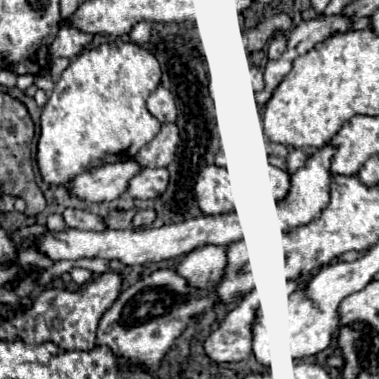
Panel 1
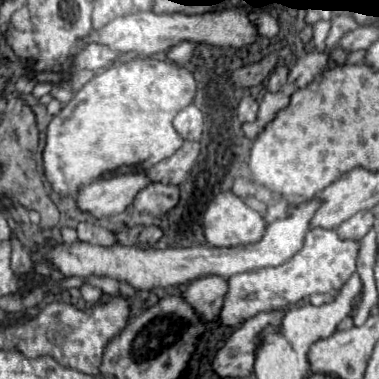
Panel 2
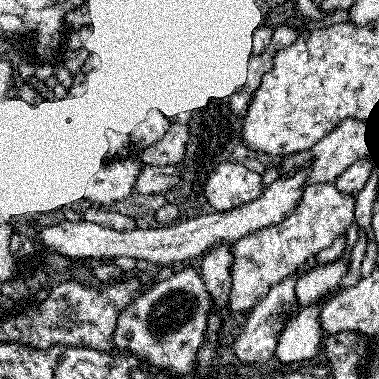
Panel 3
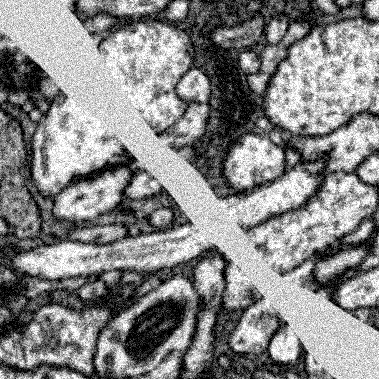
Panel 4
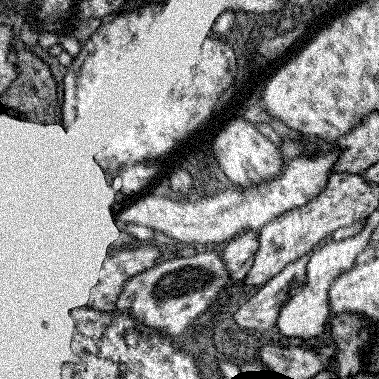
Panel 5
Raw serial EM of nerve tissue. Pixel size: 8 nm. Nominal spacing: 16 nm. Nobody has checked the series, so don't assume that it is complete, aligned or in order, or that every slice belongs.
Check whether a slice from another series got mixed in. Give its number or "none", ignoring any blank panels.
none

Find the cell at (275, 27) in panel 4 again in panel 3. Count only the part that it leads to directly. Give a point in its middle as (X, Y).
(262, 38)

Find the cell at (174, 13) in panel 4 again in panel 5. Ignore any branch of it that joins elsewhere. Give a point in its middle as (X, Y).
(224, 24)

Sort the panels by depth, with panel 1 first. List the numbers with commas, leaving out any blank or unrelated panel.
1, 2, 5, 3, 4

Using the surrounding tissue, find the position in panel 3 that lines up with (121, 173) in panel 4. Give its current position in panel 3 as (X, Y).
(129, 165)

